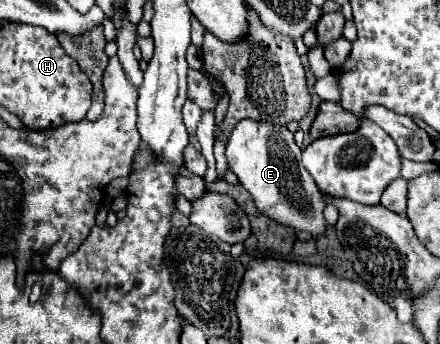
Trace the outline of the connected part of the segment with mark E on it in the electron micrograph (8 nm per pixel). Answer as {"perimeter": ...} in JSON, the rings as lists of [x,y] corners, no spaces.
{"perimeter":[[[241,120],[235,126],[235,132],[231,134],[231,138],[227,140],[225,156],[227,156],[229,170],[237,176],[239,184],[243,184],[243,188],[253,196],[253,202],[259,212],[263,212],[271,220],[283,226],[289,226],[297,232],[309,232],[313,238],[325,236],[325,230],[327,230],[327,222],[323,218],[325,198],[321,196],[311,174],[301,166],[301,160],[299,160],[301,148],[295,144],[293,134],[285,126],[271,126],[271,124],[263,124],[255,120]]]}

